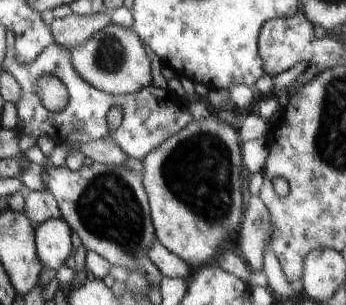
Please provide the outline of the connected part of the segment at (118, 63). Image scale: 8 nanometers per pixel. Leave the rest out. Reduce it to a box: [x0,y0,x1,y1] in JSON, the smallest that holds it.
[68,22,153,95]

